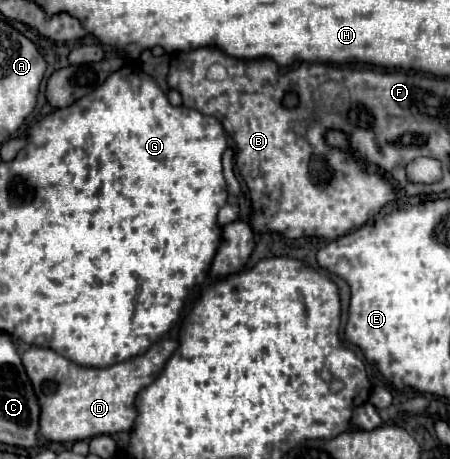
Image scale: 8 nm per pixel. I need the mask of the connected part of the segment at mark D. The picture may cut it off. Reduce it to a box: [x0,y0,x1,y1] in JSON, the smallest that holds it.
[23,338,175,442]

